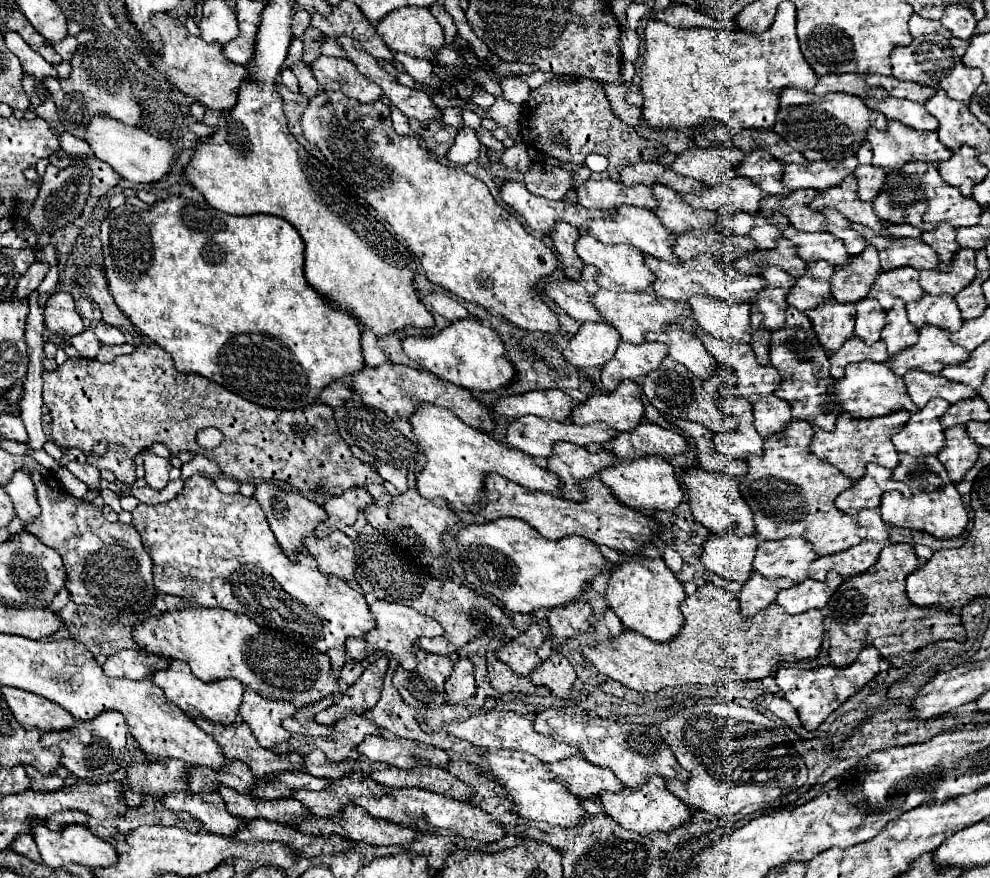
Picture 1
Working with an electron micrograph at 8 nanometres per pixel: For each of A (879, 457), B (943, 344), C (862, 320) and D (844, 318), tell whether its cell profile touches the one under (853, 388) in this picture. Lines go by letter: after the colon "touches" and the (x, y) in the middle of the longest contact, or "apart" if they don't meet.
A: touches (877, 416)
B: touches (893, 371)
C: apart
D: apart

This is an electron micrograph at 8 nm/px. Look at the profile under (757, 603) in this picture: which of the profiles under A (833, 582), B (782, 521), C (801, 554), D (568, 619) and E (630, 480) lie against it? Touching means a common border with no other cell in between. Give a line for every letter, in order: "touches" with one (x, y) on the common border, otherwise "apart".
A: touches (781, 590)
B: apart
C: touches (774, 578)
D: apart
E: apart

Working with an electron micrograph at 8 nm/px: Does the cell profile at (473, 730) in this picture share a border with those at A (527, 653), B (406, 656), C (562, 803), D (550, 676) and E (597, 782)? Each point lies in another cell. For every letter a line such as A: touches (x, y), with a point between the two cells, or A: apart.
A: apart
B: apart
C: touches (520, 751)
D: apart
E: touches (563, 759)

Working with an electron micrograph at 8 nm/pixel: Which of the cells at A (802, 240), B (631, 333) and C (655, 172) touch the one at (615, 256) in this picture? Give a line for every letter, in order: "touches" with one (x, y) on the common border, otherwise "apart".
A: apart
B: touches (624, 290)
C: apart

